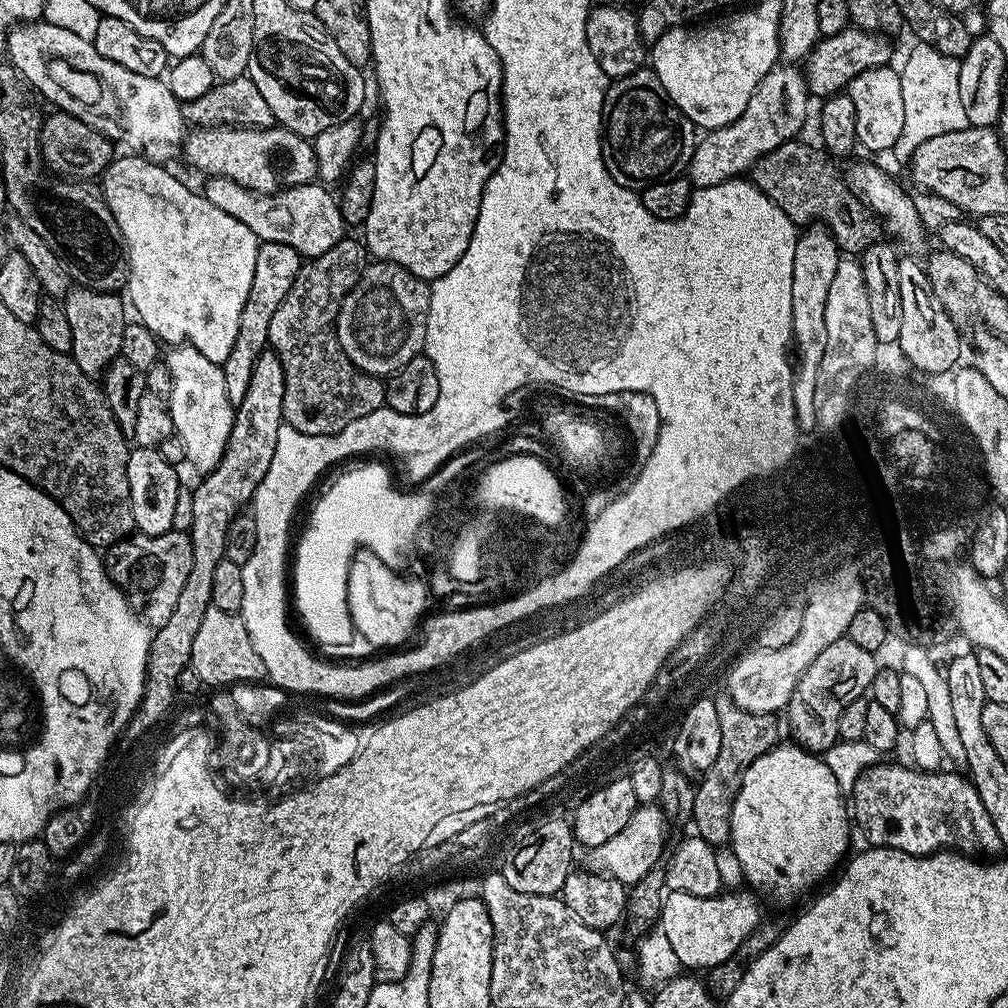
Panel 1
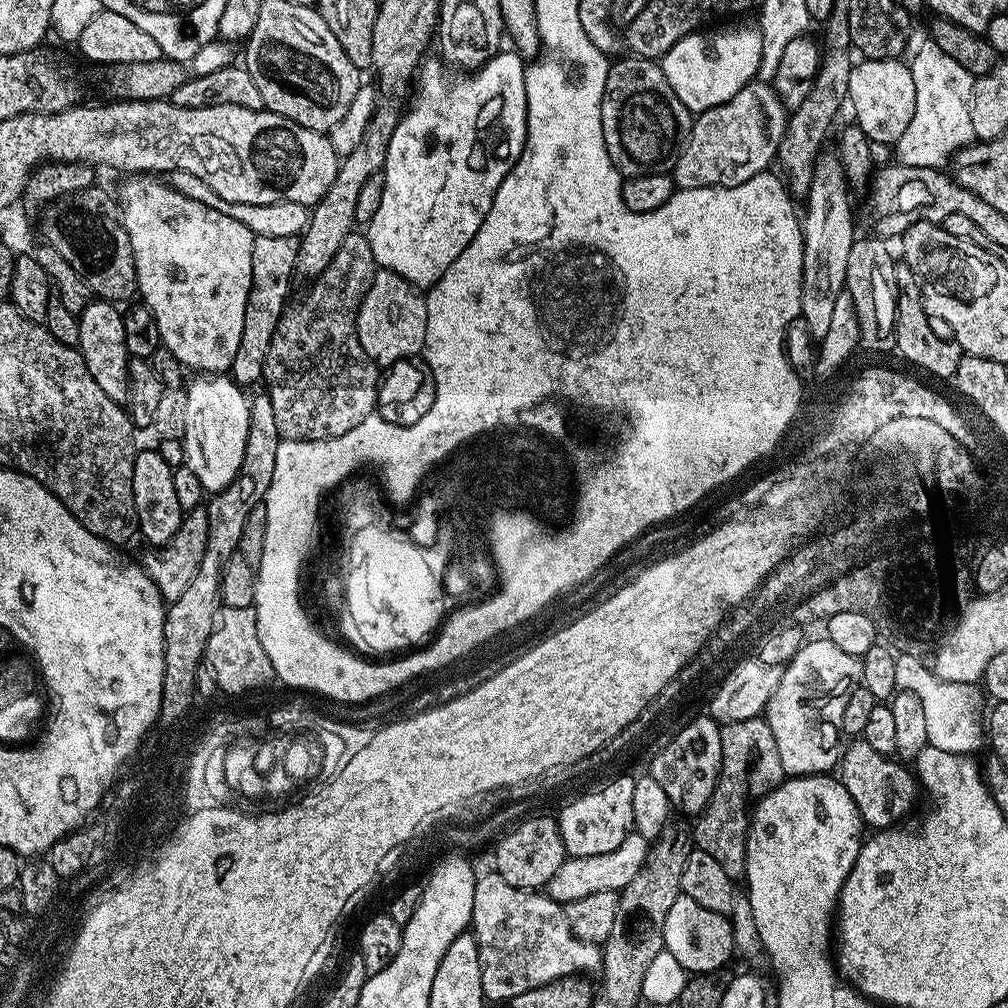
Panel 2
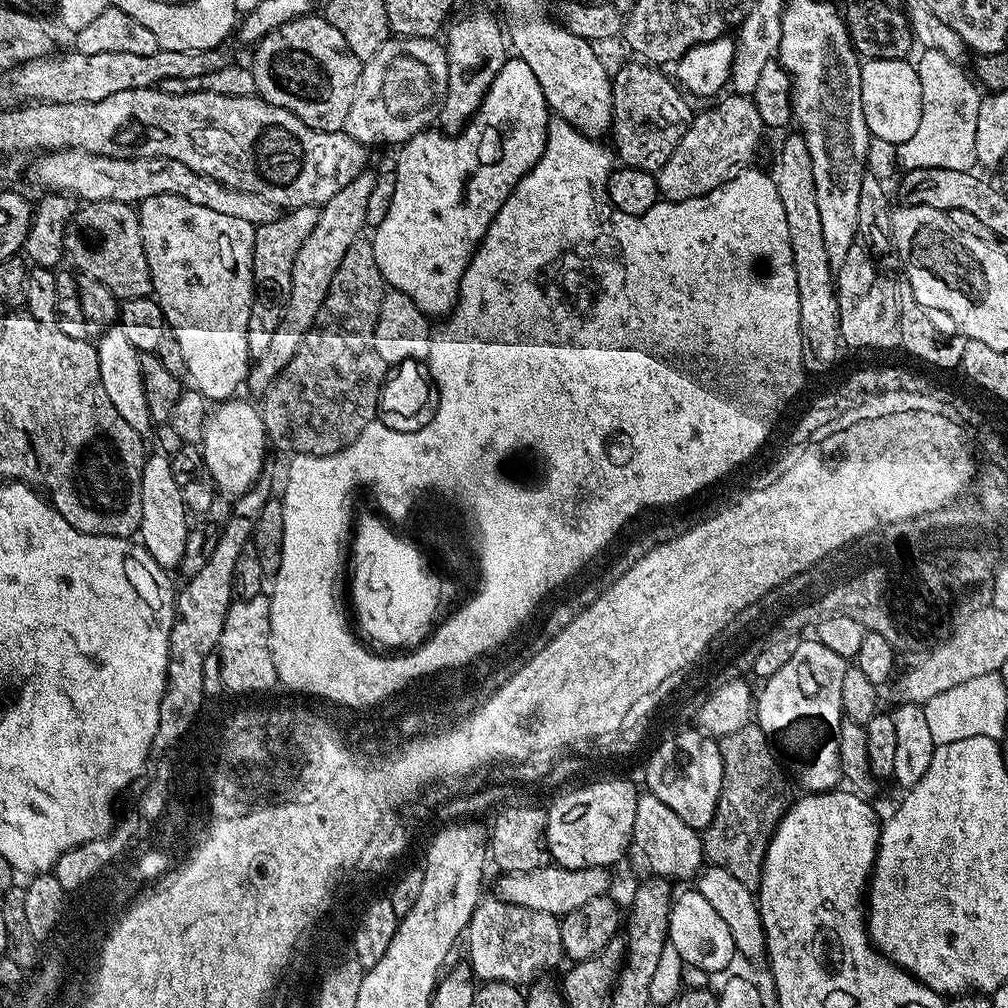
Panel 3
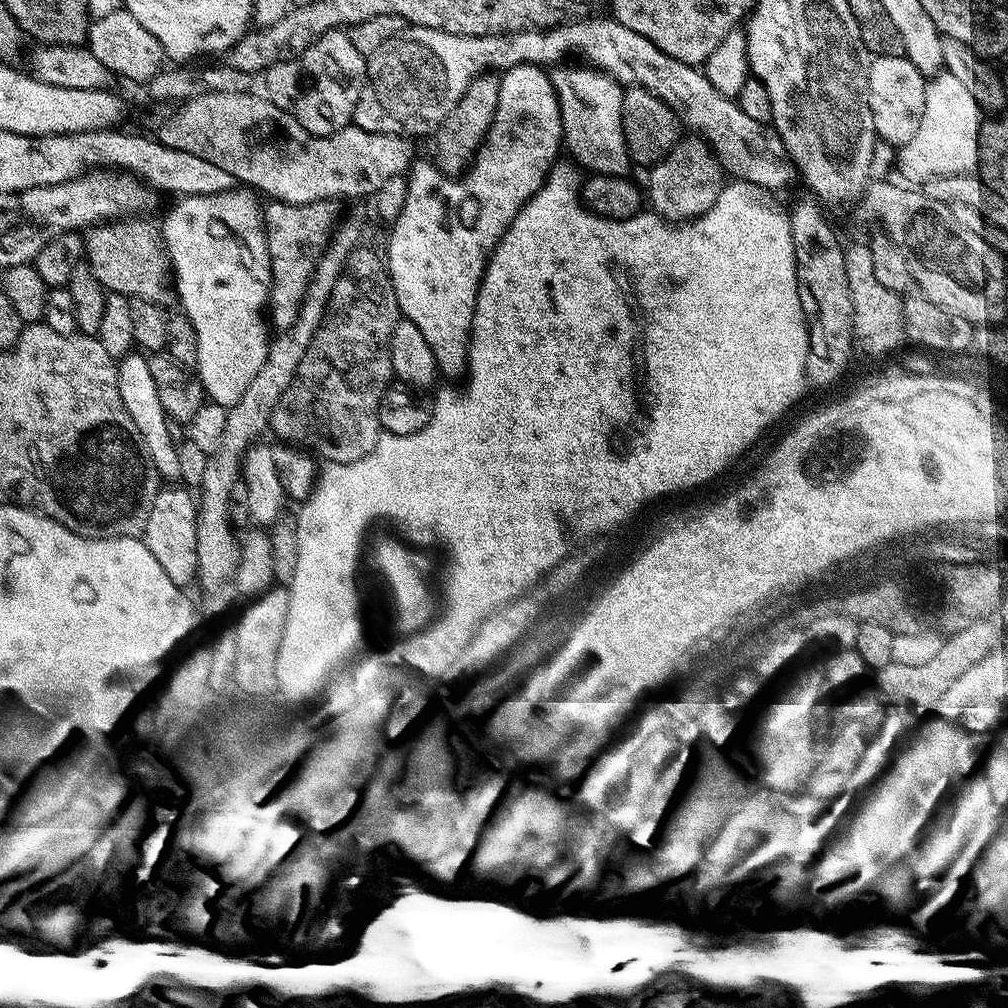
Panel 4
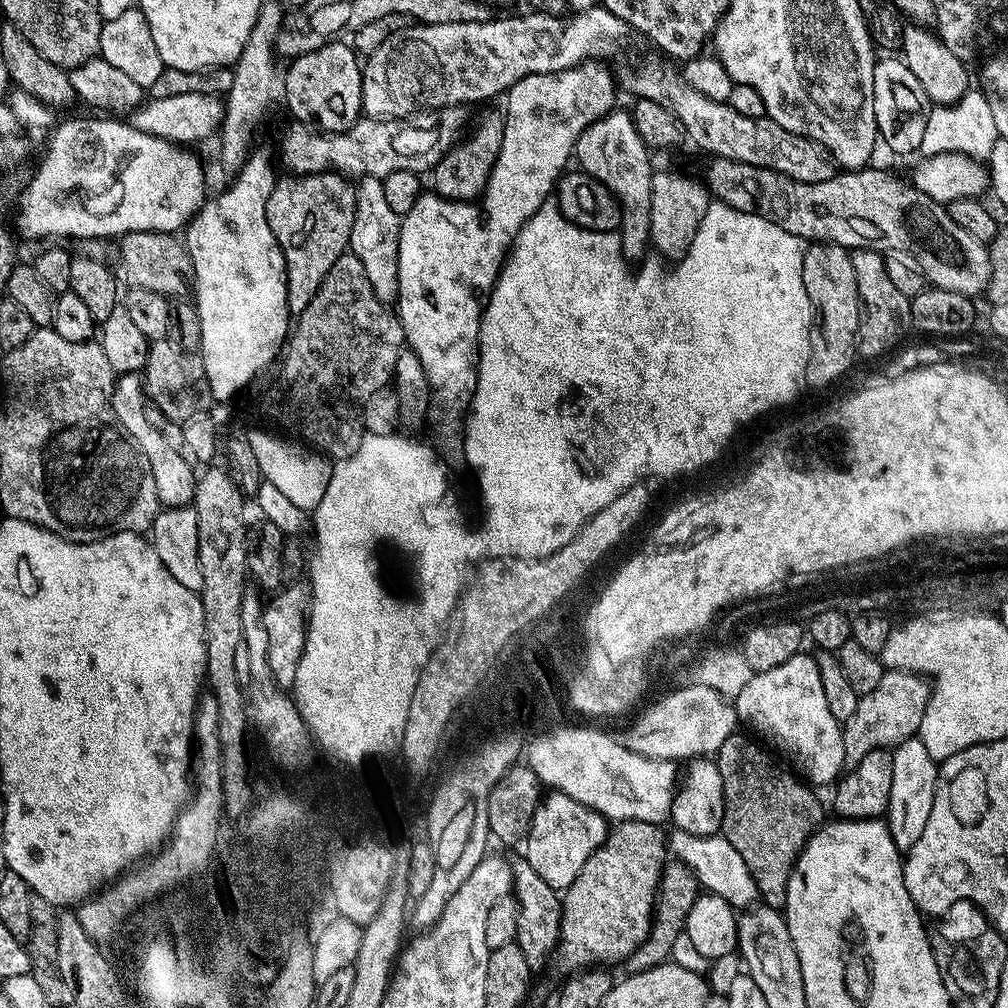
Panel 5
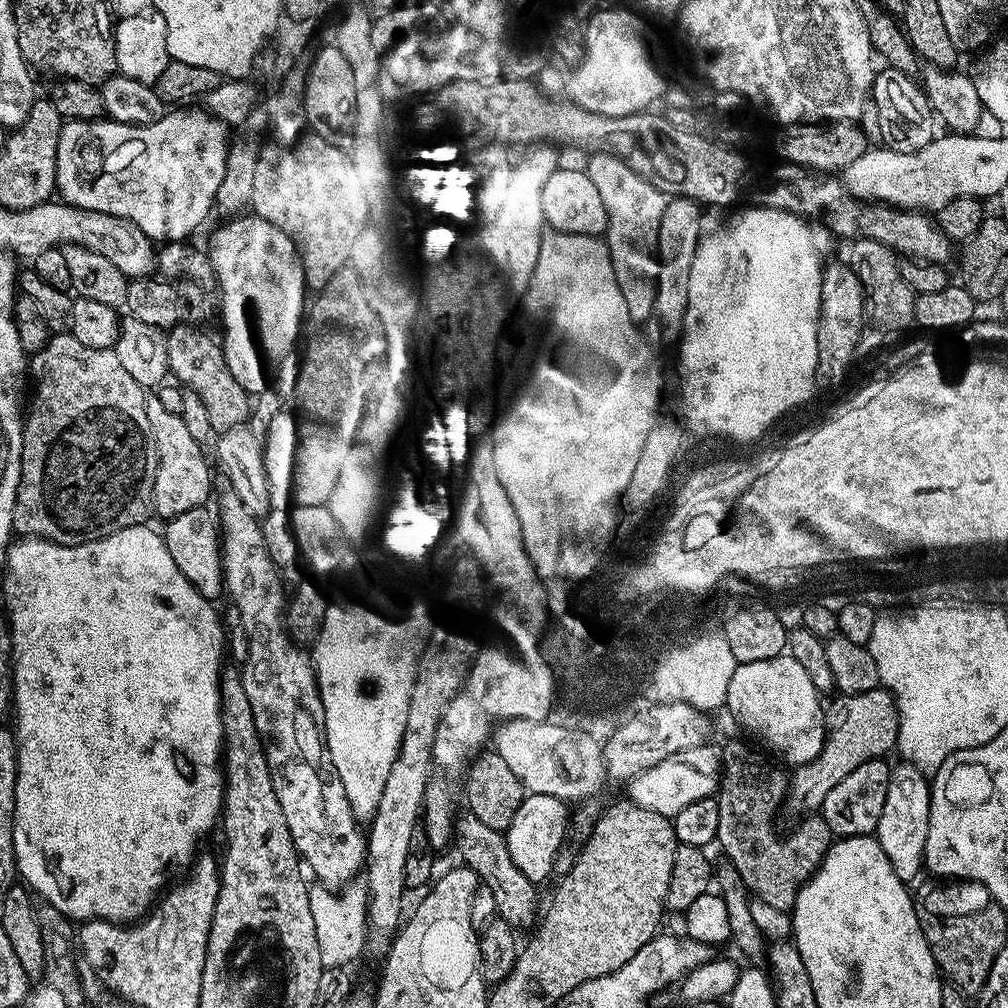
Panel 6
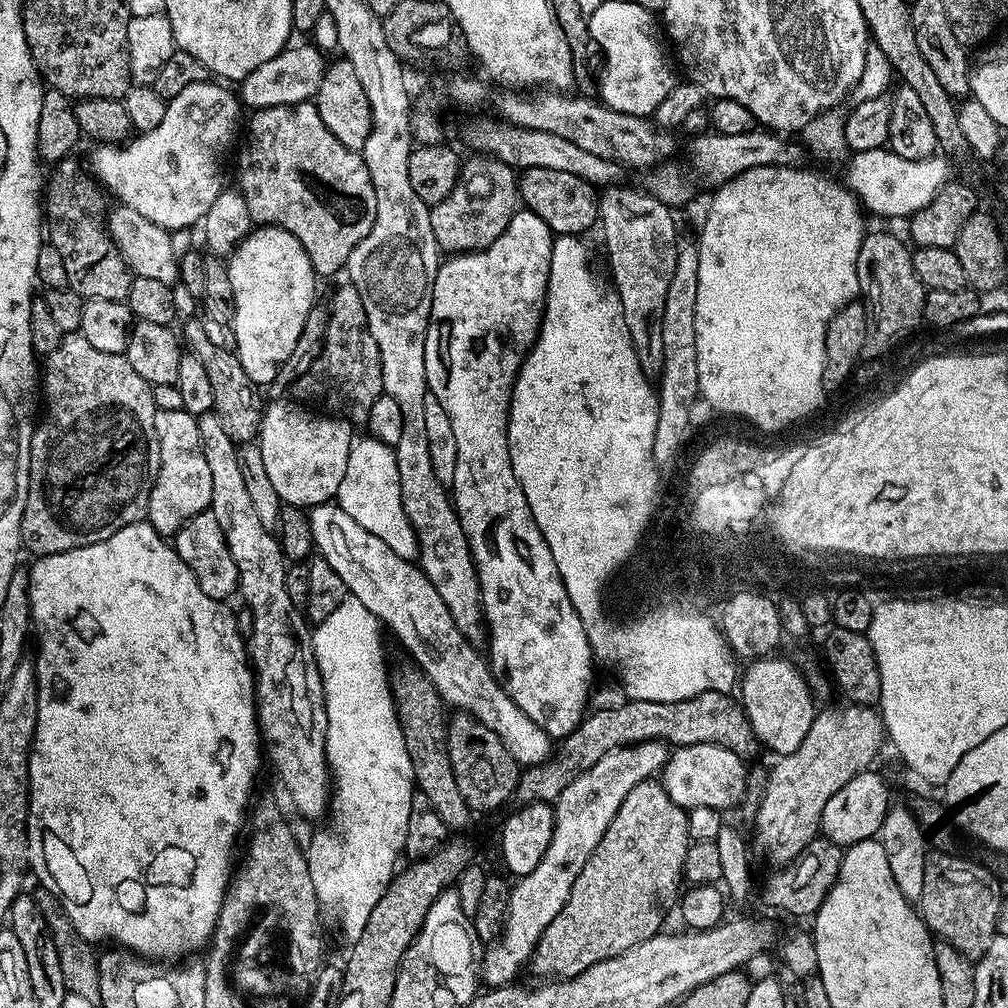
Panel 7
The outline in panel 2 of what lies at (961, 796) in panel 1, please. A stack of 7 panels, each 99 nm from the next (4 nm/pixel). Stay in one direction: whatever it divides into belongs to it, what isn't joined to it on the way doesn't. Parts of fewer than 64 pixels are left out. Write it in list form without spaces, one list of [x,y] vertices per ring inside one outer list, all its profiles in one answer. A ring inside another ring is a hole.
[[[863,738],[853,739],[849,744],[841,753],[838,776],[858,806],[861,821],[872,830],[886,830],[903,821],[900,819],[911,810],[918,793],[913,771],[891,757],[878,754]]]

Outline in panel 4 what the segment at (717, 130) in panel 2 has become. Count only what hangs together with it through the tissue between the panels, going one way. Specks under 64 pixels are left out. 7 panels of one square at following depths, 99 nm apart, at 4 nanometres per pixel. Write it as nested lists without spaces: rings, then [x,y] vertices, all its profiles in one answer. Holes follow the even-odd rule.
[[[696,134],[685,135],[659,162],[651,165],[648,176],[646,200],[651,211],[669,222],[697,220],[722,194],[726,183],[726,171],[708,141]]]

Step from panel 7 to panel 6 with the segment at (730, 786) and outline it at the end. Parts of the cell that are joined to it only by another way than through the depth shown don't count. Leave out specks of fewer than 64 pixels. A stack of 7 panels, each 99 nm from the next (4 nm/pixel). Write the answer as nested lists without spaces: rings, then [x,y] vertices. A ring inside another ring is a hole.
[[[705,742],[690,750],[678,750],[678,754],[662,758],[658,766],[650,766],[650,770],[633,776],[627,785],[627,799],[646,810],[654,810],[658,814],[674,818],[678,810],[690,806],[690,802],[715,797],[722,783],[722,756],[710,745],[711,743]]]

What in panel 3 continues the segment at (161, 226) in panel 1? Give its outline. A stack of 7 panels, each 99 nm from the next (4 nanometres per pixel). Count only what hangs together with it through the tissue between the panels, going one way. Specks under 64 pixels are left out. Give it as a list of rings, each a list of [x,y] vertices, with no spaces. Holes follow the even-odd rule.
[[[162,194],[154,198],[146,198],[138,205],[140,213],[140,229],[142,230],[142,242],[146,250],[146,258],[150,262],[152,274],[152,291],[154,299],[160,304],[164,315],[165,325],[170,326],[170,336],[182,346],[182,354],[188,367],[188,375],[194,385],[195,391],[201,392],[205,400],[209,402],[223,402],[231,400],[236,392],[247,381],[250,367],[248,354],[248,323],[250,322],[250,310],[252,309],[252,251],[254,250],[254,238],[256,228],[242,218],[230,218],[230,214],[218,214],[218,210],[206,210],[206,206],[198,206],[194,202],[186,202],[186,198],[178,198],[170,194]]]

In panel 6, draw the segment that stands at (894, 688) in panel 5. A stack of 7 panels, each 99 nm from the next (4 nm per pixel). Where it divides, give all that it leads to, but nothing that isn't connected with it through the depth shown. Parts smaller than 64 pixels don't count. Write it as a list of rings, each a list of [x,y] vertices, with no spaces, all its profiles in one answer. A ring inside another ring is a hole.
[[[877,686],[865,692],[850,692],[837,697],[826,708],[823,750],[818,758],[809,764],[799,765],[793,771],[796,773],[790,776],[786,804],[799,814],[812,814],[823,809],[826,794],[830,794],[830,790],[834,790],[834,786],[838,786],[846,774],[854,774],[854,770],[858,770],[858,766],[867,760],[887,757],[887,752],[896,748],[900,715],[896,709],[896,700],[887,688]]]

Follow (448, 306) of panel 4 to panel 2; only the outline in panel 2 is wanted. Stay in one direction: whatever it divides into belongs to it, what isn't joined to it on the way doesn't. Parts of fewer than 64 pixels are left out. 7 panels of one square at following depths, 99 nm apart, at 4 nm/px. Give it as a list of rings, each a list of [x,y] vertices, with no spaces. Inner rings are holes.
[[[501,50],[496,55],[491,56],[485,64],[480,65],[471,74],[464,74],[461,80],[451,80],[450,77],[444,76],[446,71],[445,65],[439,59],[423,61],[422,67],[418,72],[418,87],[415,89],[416,101],[412,104],[412,109],[405,111],[400,117],[398,126],[394,130],[394,134],[390,138],[390,144],[386,150],[386,162],[382,169],[382,179],[384,189],[382,190],[382,198],[378,202],[378,210],[374,210],[371,220],[366,224],[366,235],[370,242],[370,250],[374,254],[377,265],[385,272],[393,272],[402,278],[406,278],[410,283],[415,284],[421,290],[427,290],[436,284],[444,275],[446,270],[450,270],[450,266],[454,262],[454,258],[458,258],[458,254],[462,254],[462,250],[466,250],[466,246],[470,246],[470,242],[474,238],[474,234],[478,234],[478,226],[482,226],[484,216],[490,210],[490,206],[494,202],[494,194],[498,190],[498,186],[502,186],[502,182],[510,174],[510,170],[514,166],[514,162],[518,162],[518,158],[524,149],[526,142],[526,92],[524,82],[525,61],[522,59],[521,53],[515,50]]]

